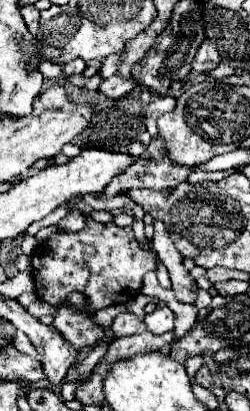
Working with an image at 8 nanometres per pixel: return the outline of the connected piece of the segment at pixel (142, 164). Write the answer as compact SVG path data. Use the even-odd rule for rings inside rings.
M152 140L148 150L142 154L142 158L132 164L130 172L124 172L116 176L106 188L102 198L116 196L118 192L130 190L130 188L148 188L148 190L174 190L180 182L186 180L190 174L190 168L176 166L172 160L168 160L164 152L162 140Z

